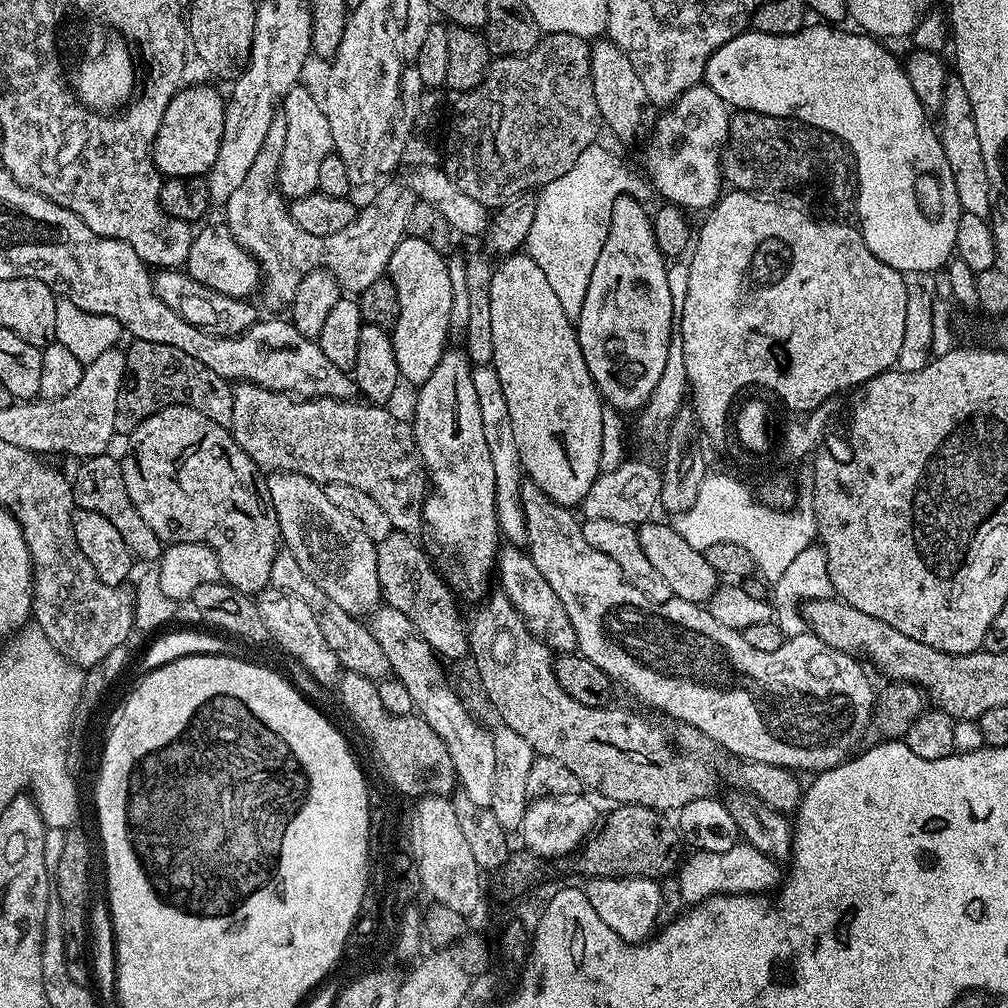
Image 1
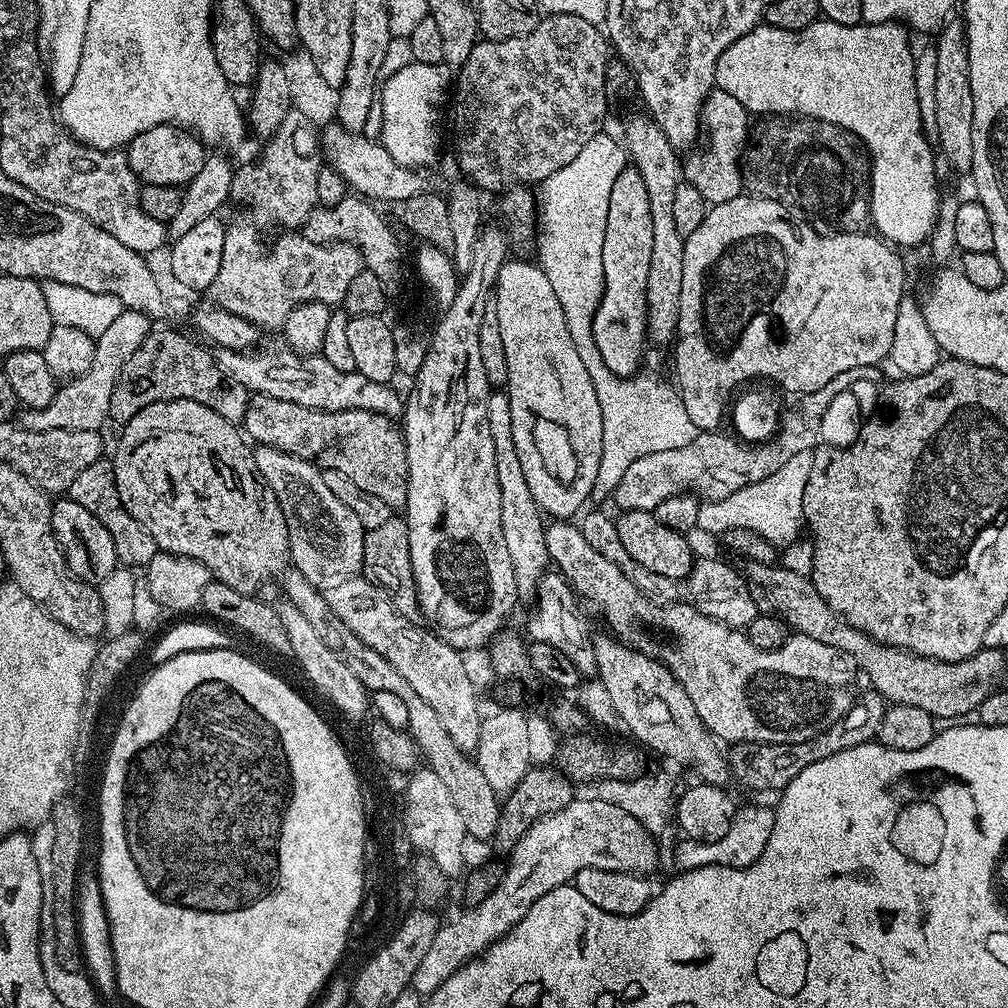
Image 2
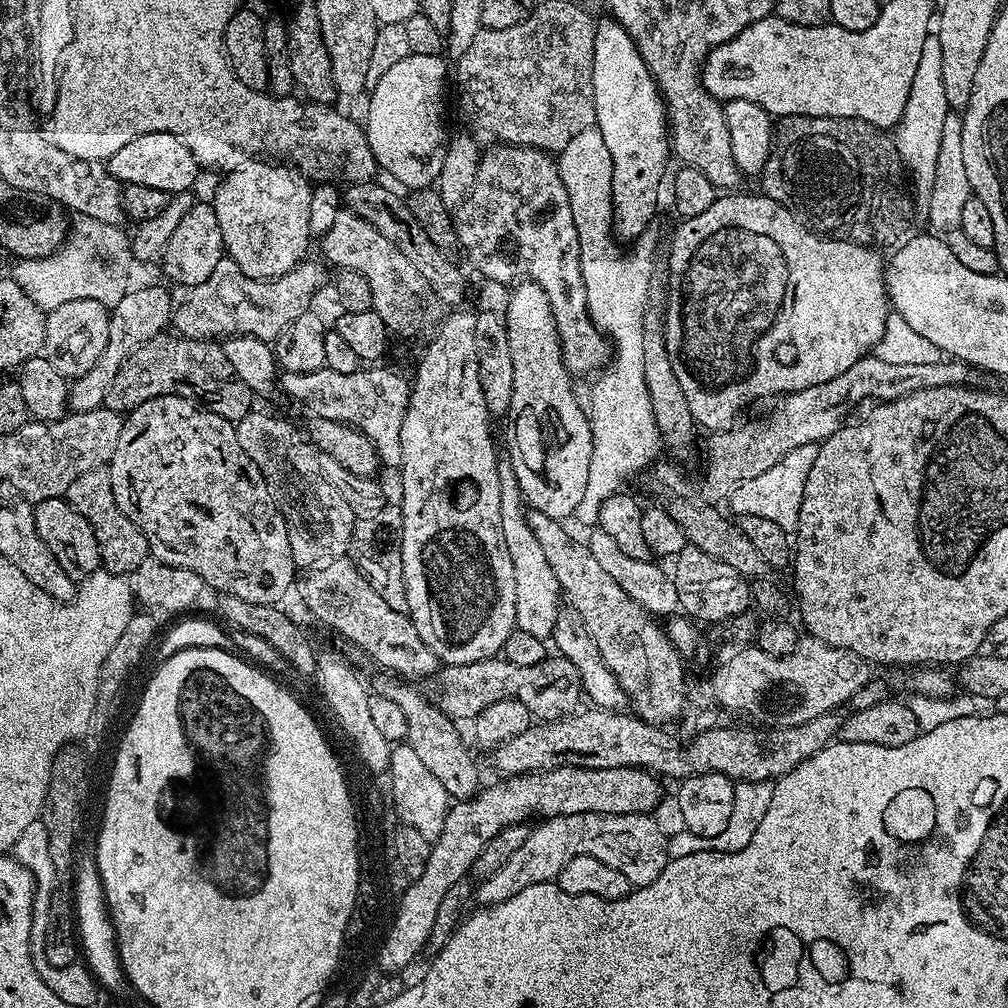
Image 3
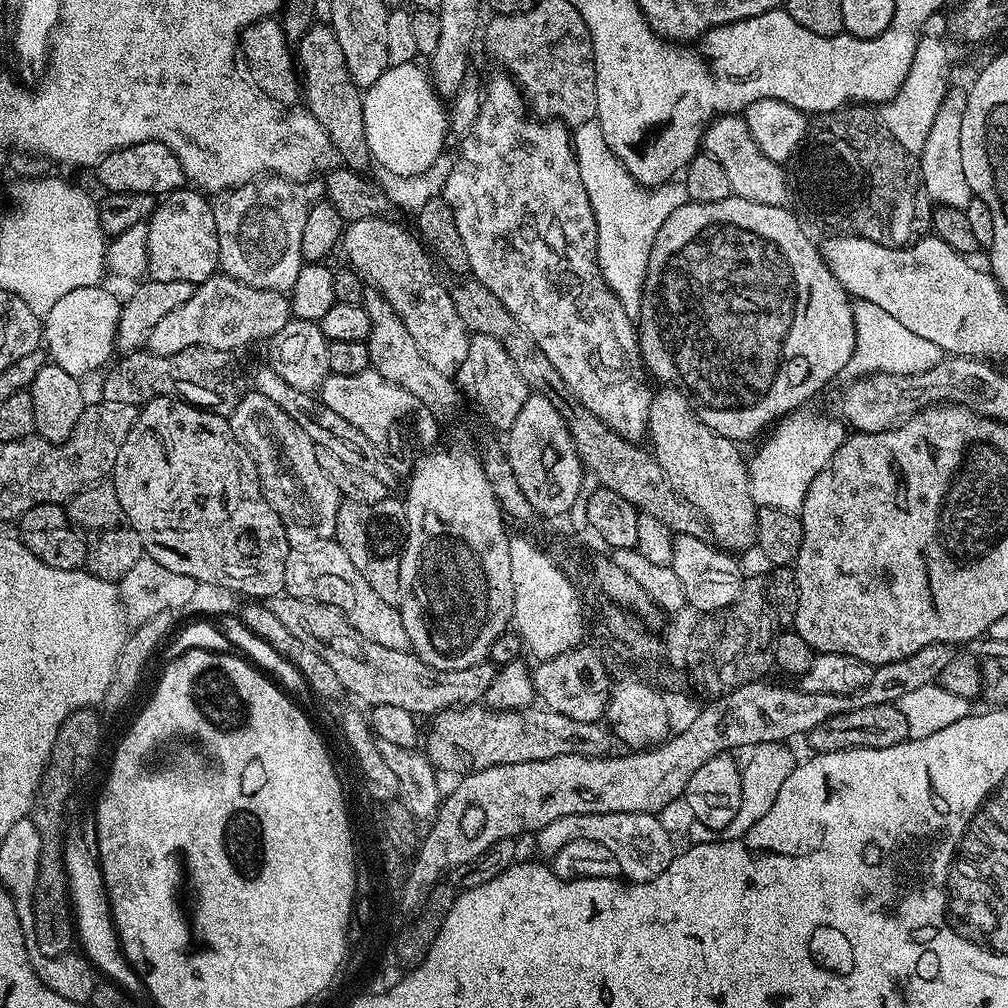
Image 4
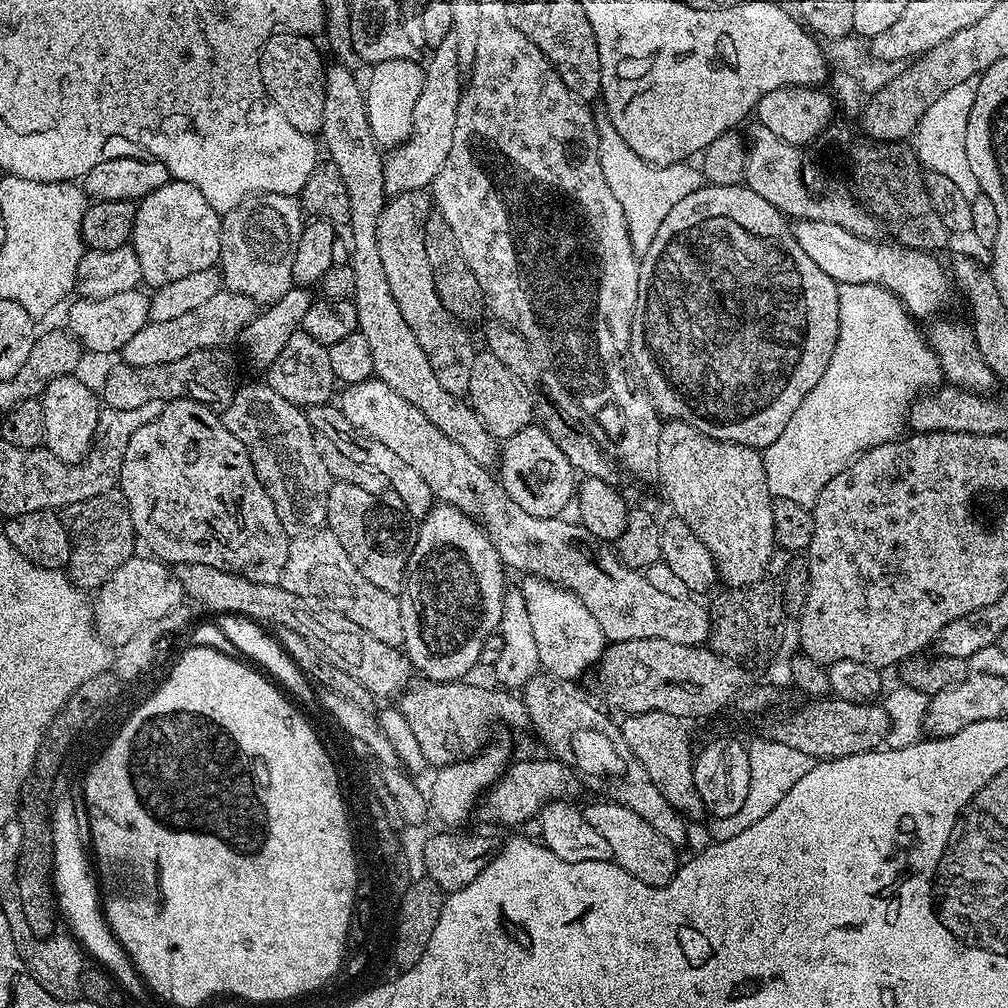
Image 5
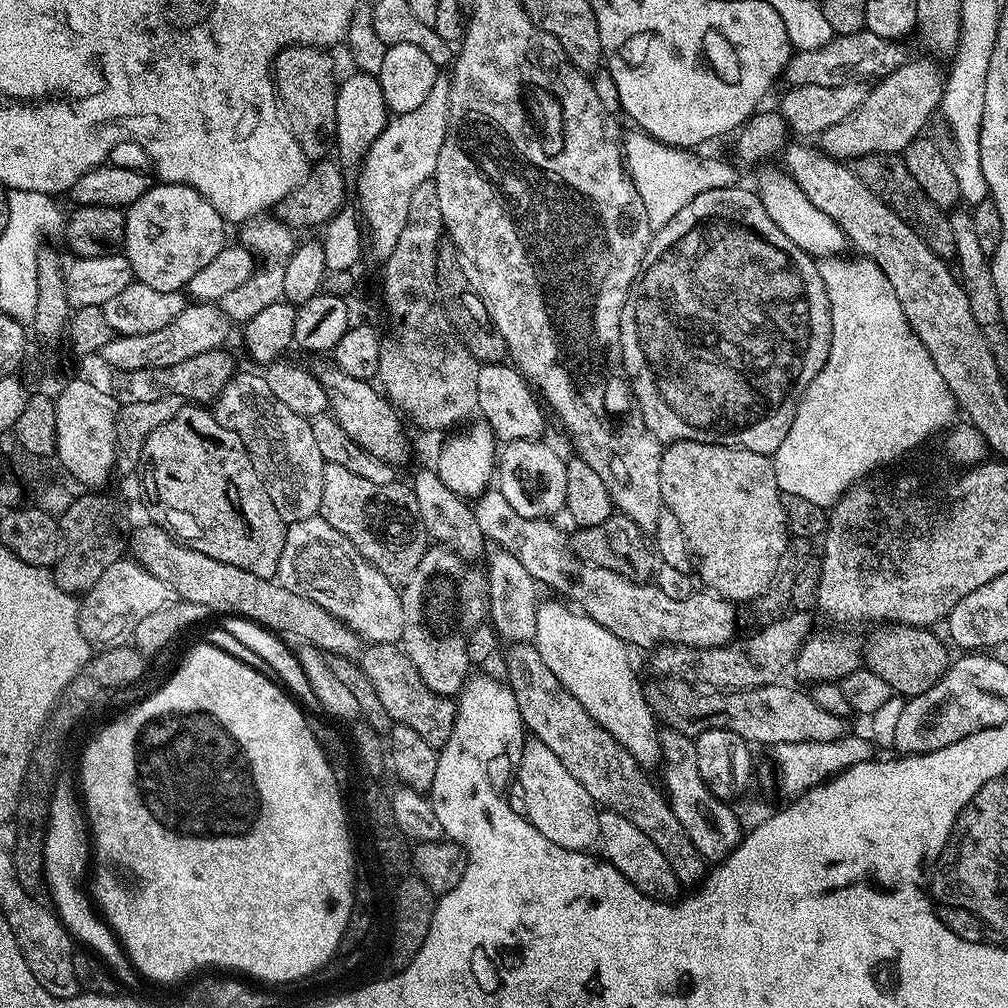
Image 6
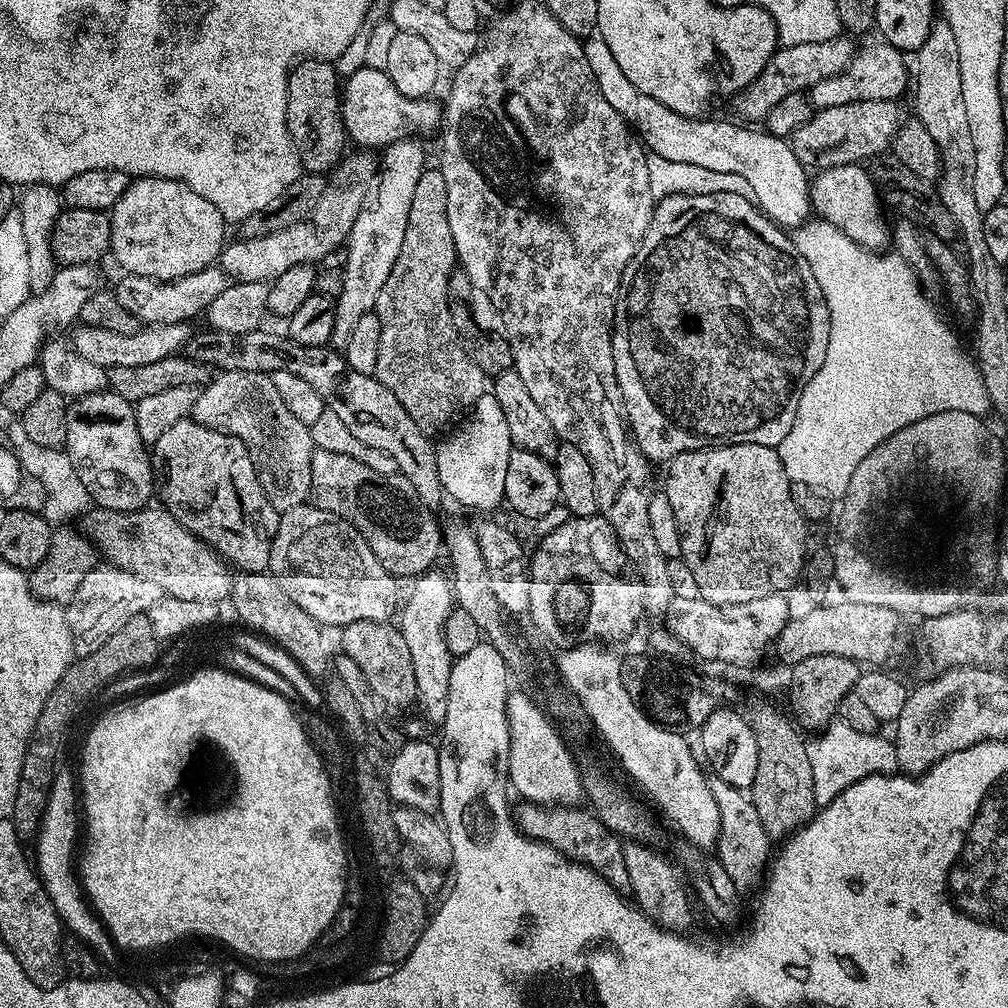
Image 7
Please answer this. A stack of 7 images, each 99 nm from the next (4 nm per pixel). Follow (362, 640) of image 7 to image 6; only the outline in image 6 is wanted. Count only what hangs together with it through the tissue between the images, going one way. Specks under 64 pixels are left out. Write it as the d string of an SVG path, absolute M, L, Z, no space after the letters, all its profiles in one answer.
M369 643L362 652L362 667L366 678L370 678L370 686L374 686L382 707L386 709L386 714L390 714L393 722L410 726L410 730L422 734L422 739L430 742L434 749L440 749L448 741L454 730L456 700L450 696L434 694L434 690L422 682L422 674L418 674L414 662L410 662L403 647Z

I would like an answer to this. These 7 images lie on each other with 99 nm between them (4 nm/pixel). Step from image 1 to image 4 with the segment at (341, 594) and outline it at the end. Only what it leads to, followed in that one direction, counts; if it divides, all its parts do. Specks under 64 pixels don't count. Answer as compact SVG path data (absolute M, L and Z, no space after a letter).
M255 390L245 391L230 417L232 432L252 456L260 475L264 496L273 510L280 515L286 538L292 548L305 548L320 544L336 535L336 519L342 503L340 491L334 482L318 466L315 442L286 414L286 410L274 406L266 394Z

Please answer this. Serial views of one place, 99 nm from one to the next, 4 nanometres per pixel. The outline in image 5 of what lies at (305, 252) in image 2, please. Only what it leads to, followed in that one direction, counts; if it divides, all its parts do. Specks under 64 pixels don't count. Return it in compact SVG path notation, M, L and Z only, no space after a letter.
M222 290L214 298L202 302L194 310L186 310L179 318L170 318L170 322L152 320L122 349L123 363L130 366L162 366L166 362L178 362L199 348L224 348L235 341L240 332L258 313L258 306L250 298L237 292Z

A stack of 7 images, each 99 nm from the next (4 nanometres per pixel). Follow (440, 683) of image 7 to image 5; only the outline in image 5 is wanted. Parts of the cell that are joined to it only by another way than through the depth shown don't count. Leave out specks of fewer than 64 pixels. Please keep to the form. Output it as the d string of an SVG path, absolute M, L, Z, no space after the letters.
M440 504L433 507L432 511L419 521L418 531L416 533L416 545L408 559L408 572L404 575L404 591L399 593L400 601L400 617L402 618L402 630L404 631L403 651L408 657L408 661L412 664L413 669L417 673L420 672L421 677L427 678L429 681L437 680L459 680L463 681L464 676L473 667L479 665L480 655L482 654L482 646L486 646L486 638L490 638L499 629L500 619L502 618L502 606L504 605L504 594L506 585L504 585L504 572L506 573L506 565L500 560L498 550L494 550L494 546L490 542L490 538L484 533L483 528L473 517L468 516L464 512L460 512L457 508L451 508L449 504Z

